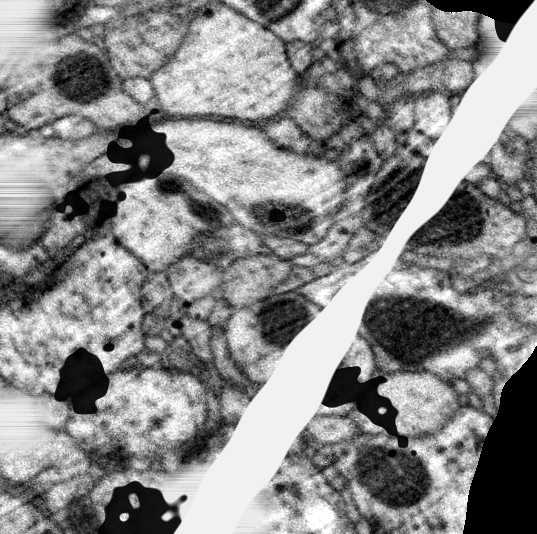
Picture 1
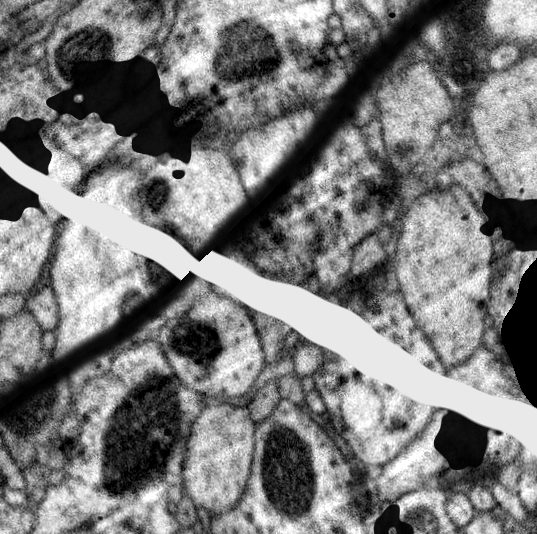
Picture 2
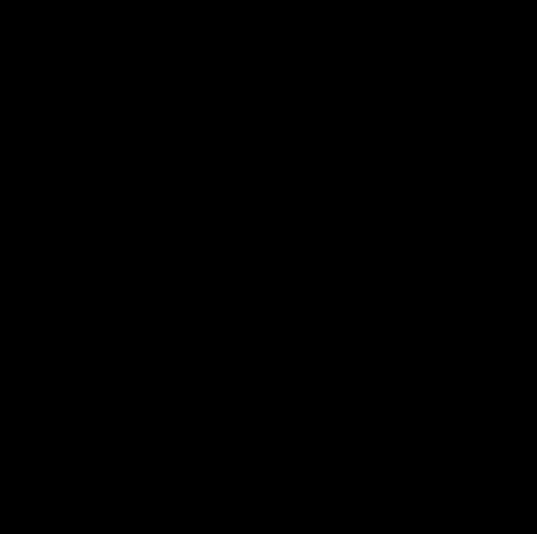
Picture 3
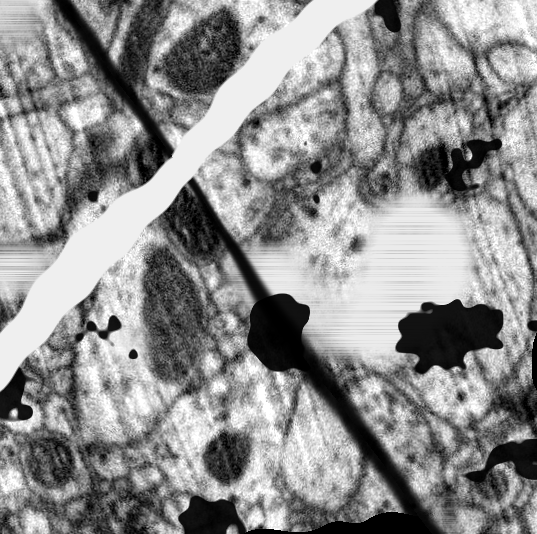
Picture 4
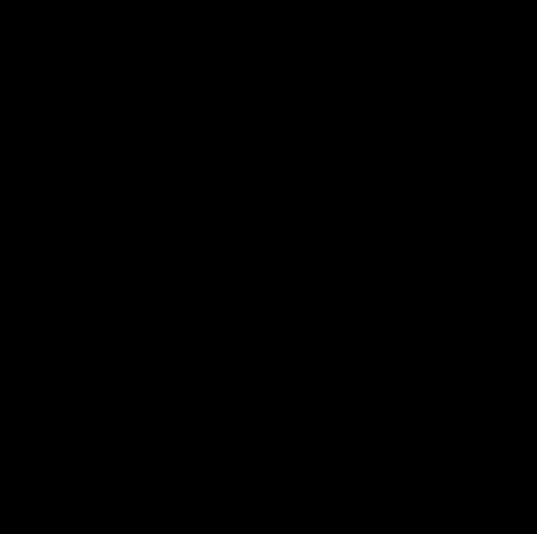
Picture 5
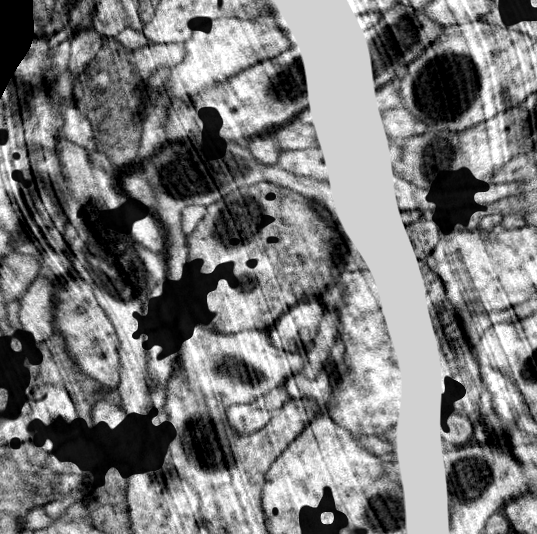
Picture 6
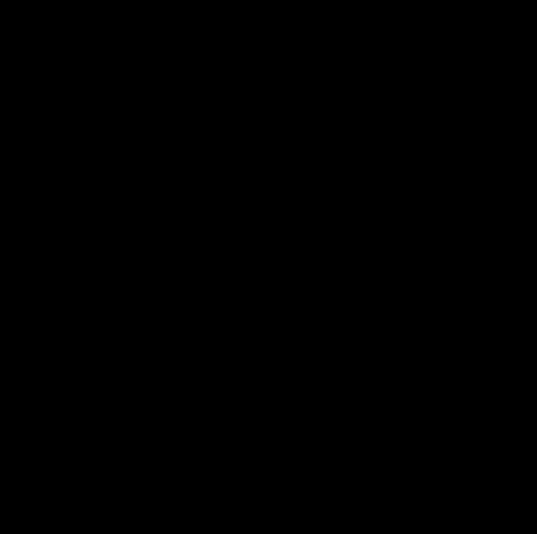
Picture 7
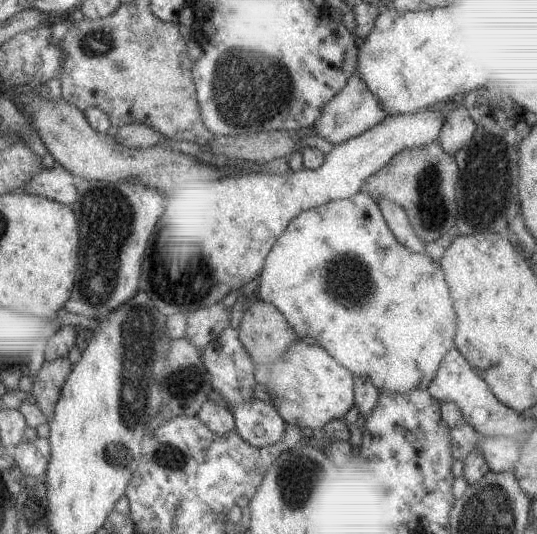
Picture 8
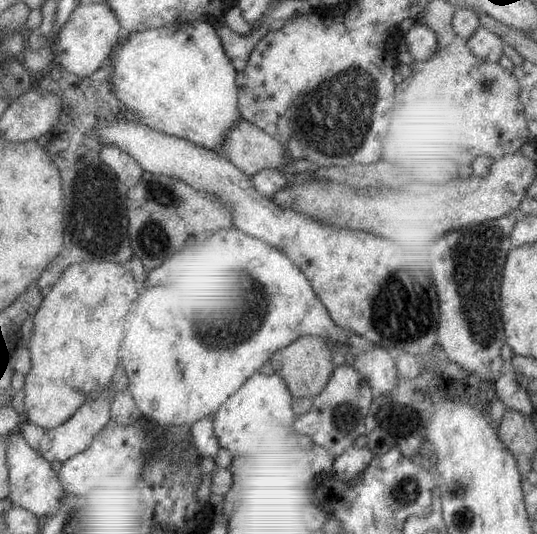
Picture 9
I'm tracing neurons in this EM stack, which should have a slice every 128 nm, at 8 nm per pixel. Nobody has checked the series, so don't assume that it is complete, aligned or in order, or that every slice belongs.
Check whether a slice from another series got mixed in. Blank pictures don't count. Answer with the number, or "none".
6

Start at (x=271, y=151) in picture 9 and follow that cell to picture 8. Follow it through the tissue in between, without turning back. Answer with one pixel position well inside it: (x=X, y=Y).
(x=355, y=111)

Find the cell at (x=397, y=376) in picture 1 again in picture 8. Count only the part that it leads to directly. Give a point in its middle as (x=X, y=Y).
(x=299, y=526)

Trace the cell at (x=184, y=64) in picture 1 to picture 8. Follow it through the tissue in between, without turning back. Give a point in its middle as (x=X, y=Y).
(x=26, y=247)

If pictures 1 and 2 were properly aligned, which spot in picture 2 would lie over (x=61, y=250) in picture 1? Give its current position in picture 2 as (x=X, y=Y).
(x=267, y=111)

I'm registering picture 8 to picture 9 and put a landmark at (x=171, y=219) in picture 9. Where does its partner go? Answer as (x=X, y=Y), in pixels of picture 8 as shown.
(x=409, y=197)

